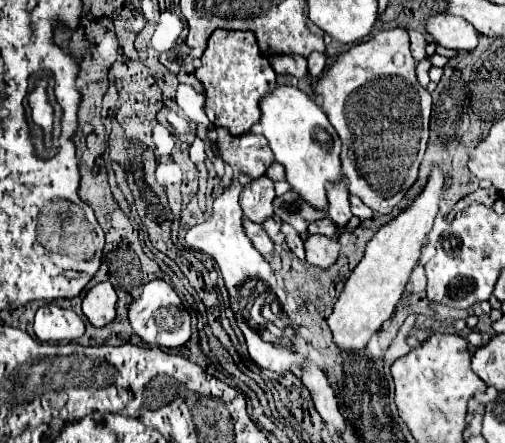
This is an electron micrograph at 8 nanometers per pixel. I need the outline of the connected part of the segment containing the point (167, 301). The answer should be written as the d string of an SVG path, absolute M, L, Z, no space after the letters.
M154 279L144 285L140 297L136 297L128 307L128 321L132 331L142 339L144 345L158 347L182 347L192 331L190 331L190 315L182 305L182 299L170 287L170 283L162 279Z

